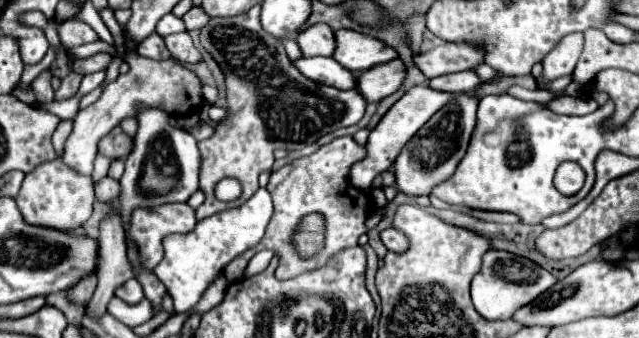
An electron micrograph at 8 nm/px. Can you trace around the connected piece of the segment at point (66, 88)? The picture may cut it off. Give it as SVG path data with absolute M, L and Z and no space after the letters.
M69 73L69 75L61 81L59 91L55 91L55 101L63 101L63 99L73 97L73 95L79 91L81 79L83 79L83 77L81 77L79 73Z

